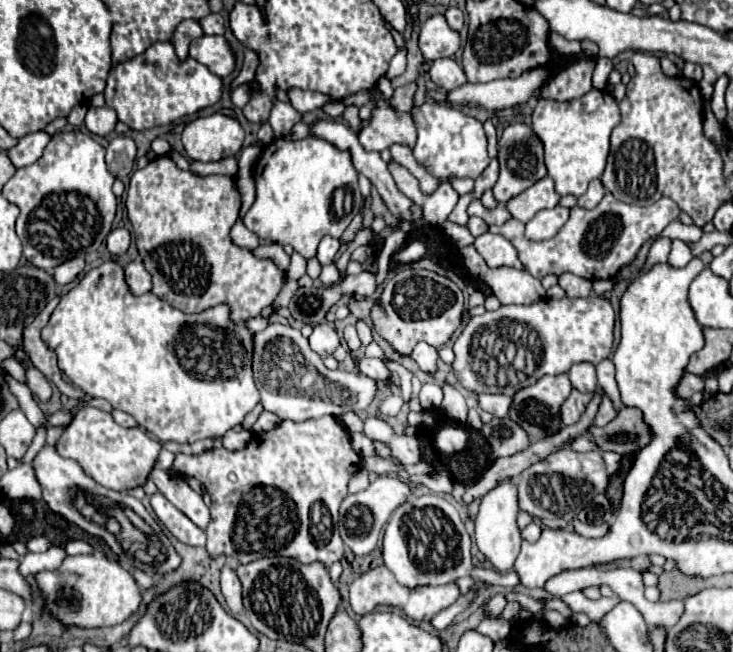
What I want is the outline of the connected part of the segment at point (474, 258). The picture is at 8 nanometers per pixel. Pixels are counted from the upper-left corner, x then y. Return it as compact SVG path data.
M473 245L461 249L461 257L471 275L485 281L493 295L501 301L501 305L529 305L545 297L545 289L539 279L535 279L529 271L517 271L511 267L491 269L485 265L481 255Z

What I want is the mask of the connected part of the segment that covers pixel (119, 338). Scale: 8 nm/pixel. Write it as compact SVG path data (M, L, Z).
M105 261L103 265L99 265L95 269L89 269L83 275L83 279L69 293L65 293L61 297L59 305L51 313L49 323L41 329L41 339L43 339L43 343L49 349L55 351L55 355L59 359L59 369L69 377L69 381L73 385L81 387L89 397L107 399L115 409L133 415L141 427L145 427L149 433L153 433L163 443L165 441L195 443L197 439L205 439L205 437L223 437L229 429L239 425L243 421L243 417L259 403L259 391L255 387L253 371L251 371L251 363L253 363L253 333L245 327L245 323L233 323L229 315L231 315L231 309L225 303L215 305L211 309L205 309L201 313L183 313L183 311L171 307L167 301L161 301L153 293L145 293L145 295L137 297L137 295L131 293L129 285L125 281L123 267L117 261Z

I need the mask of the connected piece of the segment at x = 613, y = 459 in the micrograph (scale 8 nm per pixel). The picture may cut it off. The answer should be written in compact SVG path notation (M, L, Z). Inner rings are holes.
M607 451L607 453L603 453L603 459L605 459L605 465L607 465L607 473L615 475L621 467L621 455Z

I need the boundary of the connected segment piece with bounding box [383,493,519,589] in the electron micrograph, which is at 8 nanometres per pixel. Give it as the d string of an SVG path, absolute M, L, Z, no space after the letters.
M435 493L413 497L403 505L399 505L387 523L385 539L383 539L385 567L397 577L397 581L403 587L409 589L419 585L447 585L453 583L457 577L465 577L465 575L509 587L519 583L519 576L515 575L515 571L499 575L495 571L485 571L483 567L475 567L469 549L471 549L471 539L457 509L447 499Z

